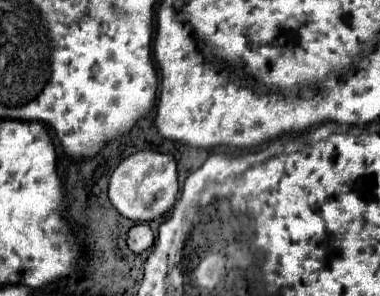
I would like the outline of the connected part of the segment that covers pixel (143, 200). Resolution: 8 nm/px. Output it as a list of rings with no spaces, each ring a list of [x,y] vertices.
[[[138,151],[126,157],[112,173],[108,197],[110,203],[132,221],[152,221],[162,217],[176,201],[178,179],[176,179],[176,161],[172,155],[158,151]]]

